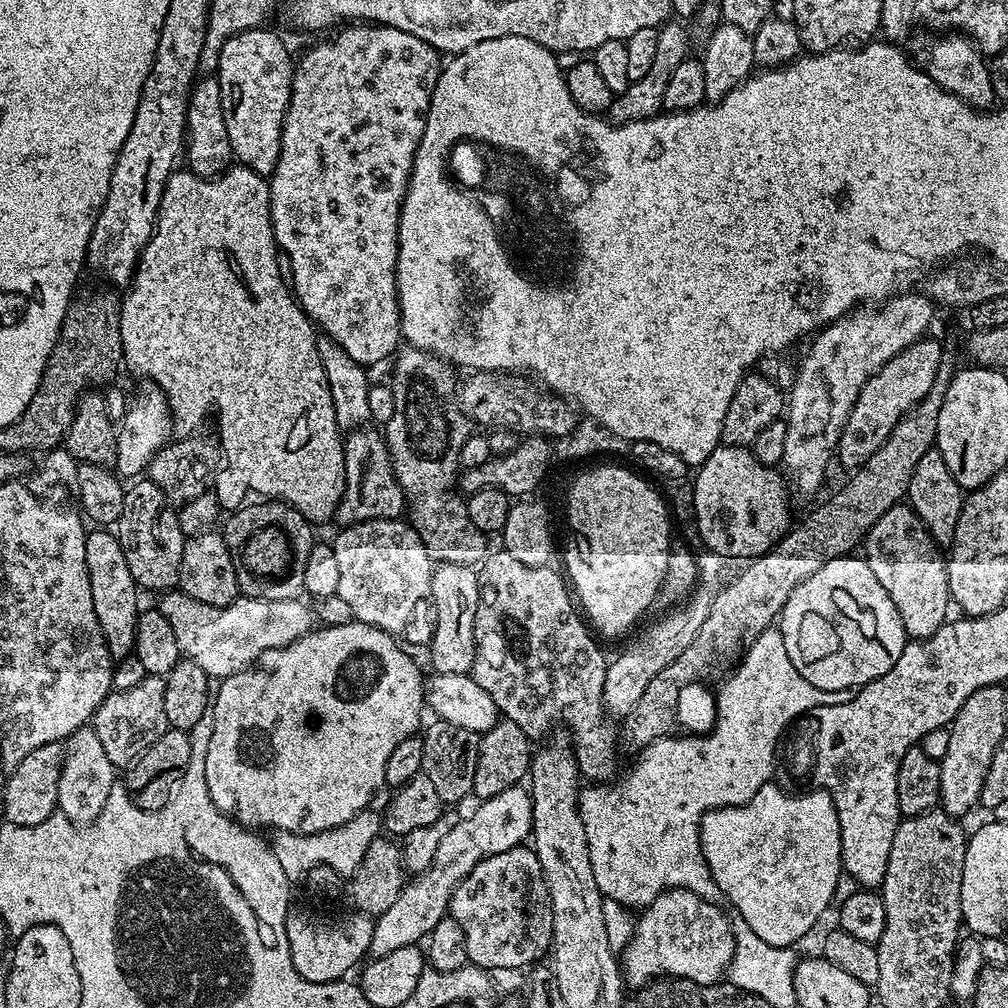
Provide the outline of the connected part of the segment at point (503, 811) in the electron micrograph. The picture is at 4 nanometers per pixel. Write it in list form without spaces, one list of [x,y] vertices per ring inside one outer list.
[[[520,784],[507,787],[502,793],[477,803],[478,806],[466,818],[457,819],[454,828],[438,842],[437,853],[427,870],[405,883],[397,901],[385,914],[375,919],[374,935],[368,946],[368,954],[373,959],[390,954],[402,946],[417,945],[424,937],[431,935],[434,926],[445,919],[452,893],[480,860],[517,848],[529,839],[532,798],[529,789],[523,787]]]

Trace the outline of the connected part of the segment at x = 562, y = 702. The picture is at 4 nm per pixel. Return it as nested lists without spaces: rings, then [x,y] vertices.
[[[503,550],[495,552],[485,556],[478,568],[480,597],[474,614],[476,653],[470,674],[478,686],[494,698],[494,706],[501,717],[514,722],[514,726],[528,735],[529,741],[543,741],[555,724],[564,723],[572,731],[570,740],[581,777],[588,782],[611,781],[617,775],[618,732],[615,727],[612,729],[613,721],[604,706],[604,683],[609,661],[604,660],[603,650],[596,645],[597,637],[582,619],[573,593],[561,573],[560,577],[552,566],[525,566],[514,558],[514,554]]]

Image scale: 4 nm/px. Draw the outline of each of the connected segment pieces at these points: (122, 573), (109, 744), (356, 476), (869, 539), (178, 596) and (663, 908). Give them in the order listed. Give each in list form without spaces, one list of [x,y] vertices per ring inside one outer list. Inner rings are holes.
[[[92,530],[86,538],[86,570],[90,574],[90,594],[94,594],[94,614],[98,614],[98,622],[102,626],[102,634],[106,638],[106,646],[114,658],[133,655],[136,646],[136,592],[138,585],[130,574],[130,566],[126,566],[126,554],[122,554],[122,546],[115,531]]]
[[[147,676],[138,682],[138,686],[130,690],[113,690],[107,698],[98,706],[98,710],[92,715],[90,726],[102,742],[102,750],[106,750],[106,758],[118,770],[127,769],[129,764],[138,759],[162,734],[168,732],[166,722],[166,682],[162,676]]]
[[[352,430],[344,440],[344,493],[335,519],[347,526],[361,520],[395,520],[406,512],[404,495],[388,457],[388,443],[379,431]]]
[[[901,502],[901,503],[893,506],[890,510],[886,510],[886,514],[882,514],[882,518],[878,518],[878,522],[874,522],[874,526],[870,526],[870,530],[868,531],[868,533],[866,533],[864,535],[864,543],[862,545],[862,558],[863,558],[863,560],[865,560],[865,562],[868,563],[868,565],[870,566],[870,570],[874,570],[874,578],[878,578],[878,582],[882,582],[882,590],[886,590],[886,594],[890,594],[890,602],[894,602],[894,606],[898,610],[898,618],[902,618],[902,626],[904,627],[905,637],[908,637],[908,638],[911,638],[914,640],[925,640],[926,638],[930,638],[934,634],[938,634],[938,630],[949,619],[950,613],[948,613],[948,604],[949,604],[949,608],[950,608],[950,601],[952,600],[952,595],[950,594],[950,590],[948,589],[948,561],[942,555],[942,552],[941,552],[941,556],[940,556],[939,551],[941,552],[941,549],[939,547],[937,547],[937,545],[934,543],[931,534],[929,534],[929,532],[926,530],[926,526],[918,518],[918,514],[913,510],[912,505],[907,502]]]
[[[169,590],[159,597],[158,611],[170,622],[174,635],[178,638],[181,653],[187,659],[198,662],[202,670],[206,670],[209,678],[223,678],[238,674],[244,668],[251,668],[268,651],[283,649],[302,639],[314,628],[314,612],[303,603],[303,599],[271,600],[270,598],[250,598],[243,594],[226,606],[210,606],[206,602],[198,602],[190,598],[182,590]]]
[[[670,888],[639,913],[640,921],[622,952],[622,975],[629,989],[644,987],[652,980],[675,978],[692,980],[696,984],[718,984],[725,979],[734,958],[736,933],[733,921],[724,917],[722,909],[711,900],[702,900],[685,888]]]

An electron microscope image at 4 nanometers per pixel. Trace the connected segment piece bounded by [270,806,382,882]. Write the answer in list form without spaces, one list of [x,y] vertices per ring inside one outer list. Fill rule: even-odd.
[[[375,807],[363,808],[350,822],[338,826],[332,830],[319,832],[318,834],[294,834],[293,832],[277,831],[273,840],[270,840],[270,847],[274,858],[278,858],[278,863],[282,866],[286,878],[290,882],[296,880],[303,881],[310,870],[318,866],[326,866],[334,870],[342,878],[350,878],[354,870],[358,870],[358,862],[362,862],[362,857],[366,855],[366,849],[370,842],[374,842],[382,832],[382,816],[379,811],[375,812]]]

